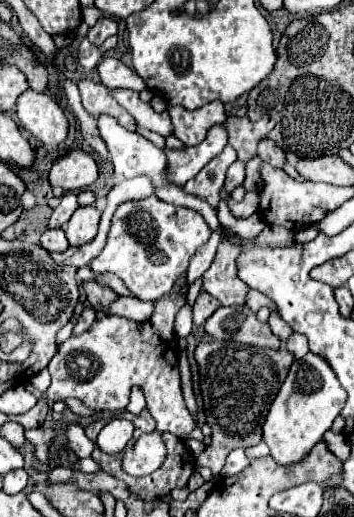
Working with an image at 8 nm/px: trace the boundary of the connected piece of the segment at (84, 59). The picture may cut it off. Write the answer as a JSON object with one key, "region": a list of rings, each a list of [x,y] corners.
{"region":[[[115,35],[115,37],[109,37],[101,47],[95,47],[91,43],[85,43],[85,39],[83,39],[77,49],[77,63],[87,71],[94,69],[105,57],[105,53],[117,45],[117,41],[119,41],[119,37]]]}

